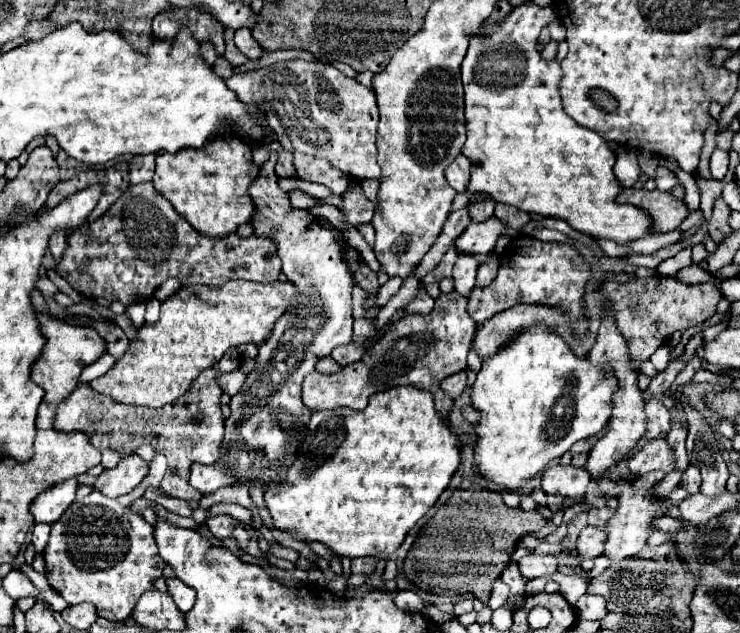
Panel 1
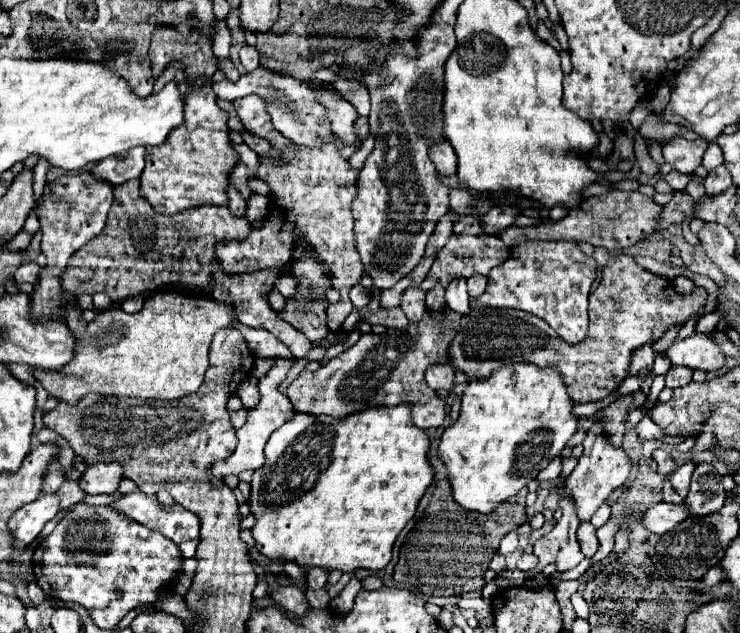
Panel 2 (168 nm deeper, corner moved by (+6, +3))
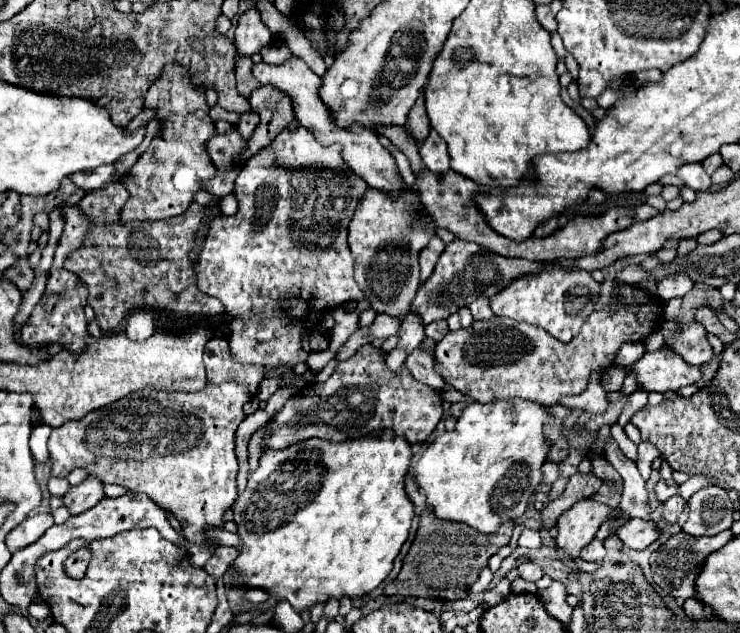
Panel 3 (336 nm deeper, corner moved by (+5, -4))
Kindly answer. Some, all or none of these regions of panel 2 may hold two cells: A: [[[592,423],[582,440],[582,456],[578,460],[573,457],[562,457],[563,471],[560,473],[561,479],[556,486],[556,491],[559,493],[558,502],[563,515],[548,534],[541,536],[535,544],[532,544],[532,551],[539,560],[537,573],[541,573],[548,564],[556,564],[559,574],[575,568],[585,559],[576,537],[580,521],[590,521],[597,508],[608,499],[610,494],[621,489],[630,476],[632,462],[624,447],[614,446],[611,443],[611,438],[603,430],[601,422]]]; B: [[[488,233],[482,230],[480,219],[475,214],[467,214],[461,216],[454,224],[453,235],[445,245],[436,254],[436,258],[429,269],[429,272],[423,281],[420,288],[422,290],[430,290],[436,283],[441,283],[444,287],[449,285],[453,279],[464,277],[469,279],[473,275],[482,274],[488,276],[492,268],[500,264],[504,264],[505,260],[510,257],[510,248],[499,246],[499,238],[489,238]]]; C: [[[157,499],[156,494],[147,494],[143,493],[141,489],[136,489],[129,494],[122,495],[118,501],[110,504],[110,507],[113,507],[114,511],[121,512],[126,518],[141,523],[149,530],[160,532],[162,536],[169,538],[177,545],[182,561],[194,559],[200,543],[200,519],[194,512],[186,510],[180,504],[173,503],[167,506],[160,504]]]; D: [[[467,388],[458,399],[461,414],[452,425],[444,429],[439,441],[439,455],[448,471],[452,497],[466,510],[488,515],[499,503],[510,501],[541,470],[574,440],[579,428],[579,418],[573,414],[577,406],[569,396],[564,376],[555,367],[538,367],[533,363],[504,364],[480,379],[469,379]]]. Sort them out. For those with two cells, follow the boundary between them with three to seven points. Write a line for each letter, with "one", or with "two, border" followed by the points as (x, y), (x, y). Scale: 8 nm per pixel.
A: two, border (578, 460), (568, 473), (564, 482), (564, 489), (573, 500), (576, 516), (580, 520)
B: one
C: one
D: one

